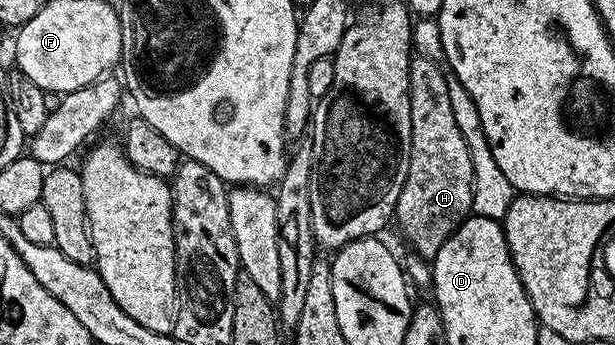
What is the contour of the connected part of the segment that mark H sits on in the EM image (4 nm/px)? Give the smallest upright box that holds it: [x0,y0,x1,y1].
[395,57,473,261]

